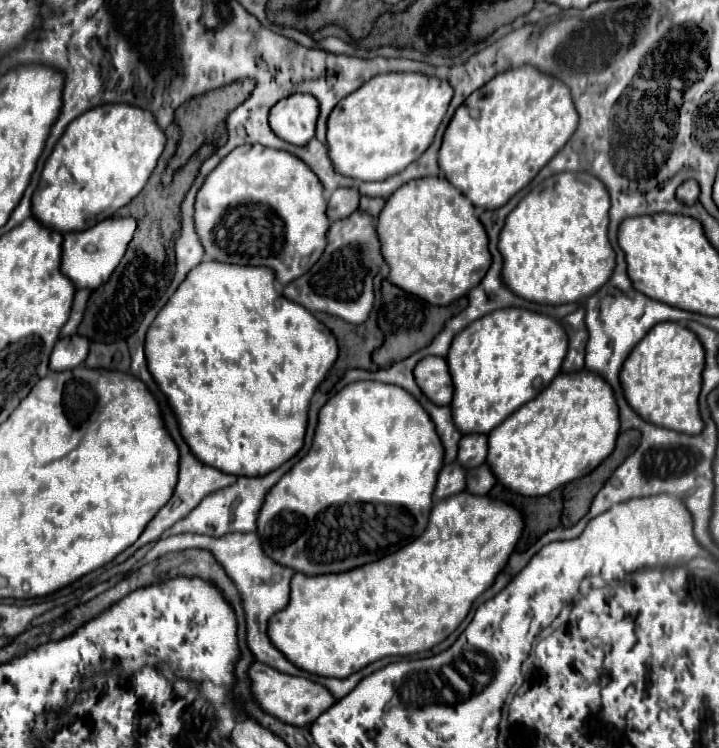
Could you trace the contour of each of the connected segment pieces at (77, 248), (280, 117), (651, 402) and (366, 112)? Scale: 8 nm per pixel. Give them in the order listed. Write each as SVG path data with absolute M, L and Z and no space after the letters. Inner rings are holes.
M107 218L85 232L73 232L63 236L61 272L75 284L75 288L89 288L89 290L99 288L109 280L109 276L121 262L127 244L133 238L133 232L135 232L133 218ZM85 246L91 246L91 250L85 250Z
M291 94L279 100L269 112L269 126L281 140L305 146L315 136L319 104L313 96Z
M677 322L655 324L623 362L619 380L627 404L649 424L681 434L699 434L703 422L697 396L701 392L703 356L703 346L691 330Z
M387 72L345 96L327 120L327 154L333 170L359 182L381 182L417 160L433 142L453 90L447 82L411 72Z

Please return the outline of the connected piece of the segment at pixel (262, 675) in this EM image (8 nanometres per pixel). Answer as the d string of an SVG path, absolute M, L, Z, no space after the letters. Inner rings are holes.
M251 662L247 672L249 672L249 680L251 680L251 694L257 700L257 704L261 706L261 710L267 712L269 716L279 718L285 724L309 726L323 710L327 710L335 702L335 698L323 686L319 686L307 678L281 674L261 662Z

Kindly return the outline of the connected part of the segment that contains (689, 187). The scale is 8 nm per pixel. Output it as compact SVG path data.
M687 180L677 188L677 200L681 200L683 204L695 204L697 198L699 198L699 186L693 180Z

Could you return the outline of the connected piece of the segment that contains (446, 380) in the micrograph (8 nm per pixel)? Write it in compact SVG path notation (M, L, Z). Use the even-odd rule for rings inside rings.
M427 356L417 362L413 374L415 374L417 386L423 390L423 394L431 402L439 406L447 406L451 402L453 384L451 384L451 376L449 376L445 358Z

